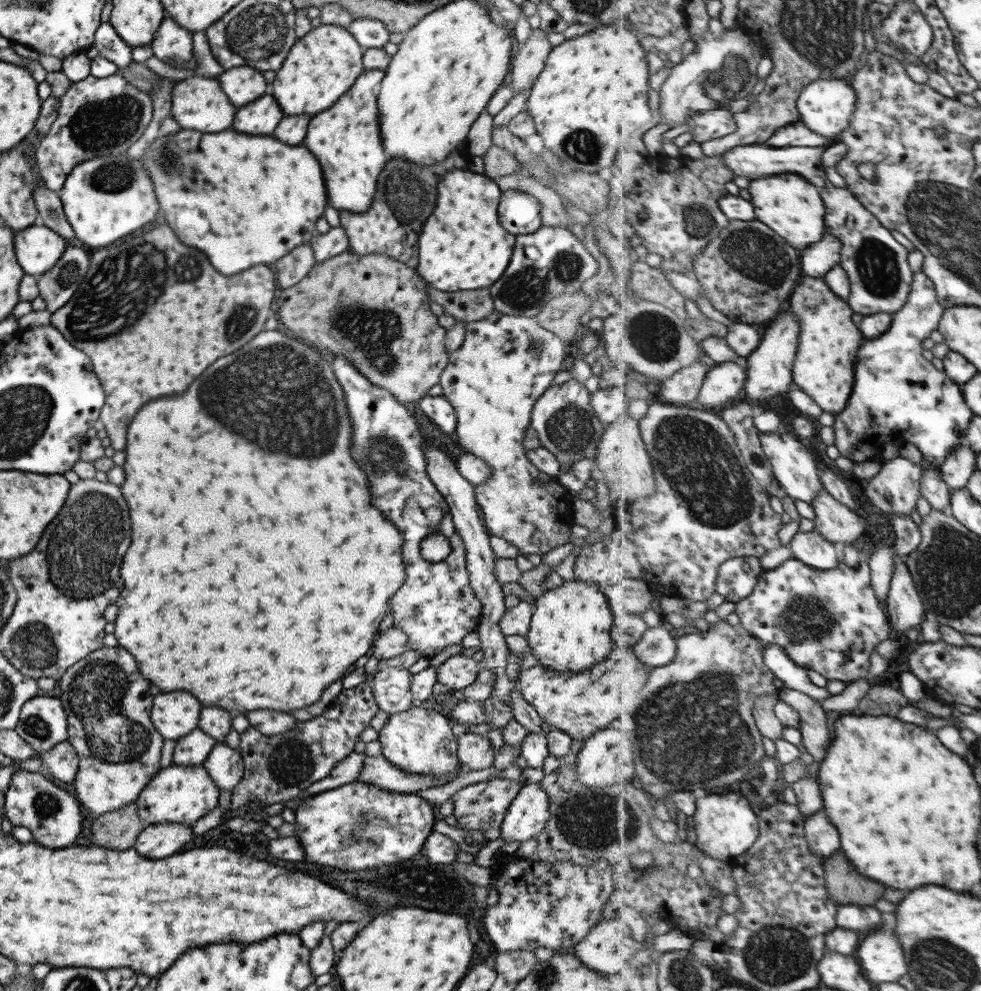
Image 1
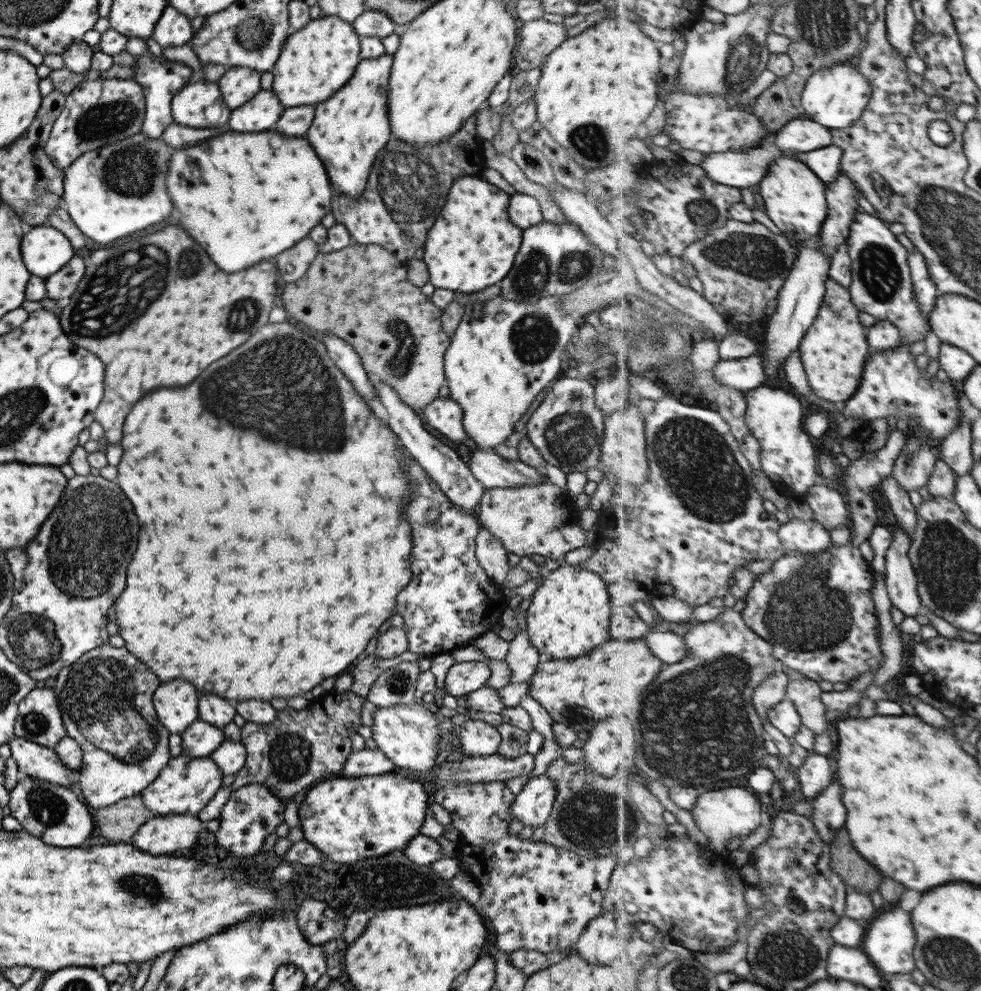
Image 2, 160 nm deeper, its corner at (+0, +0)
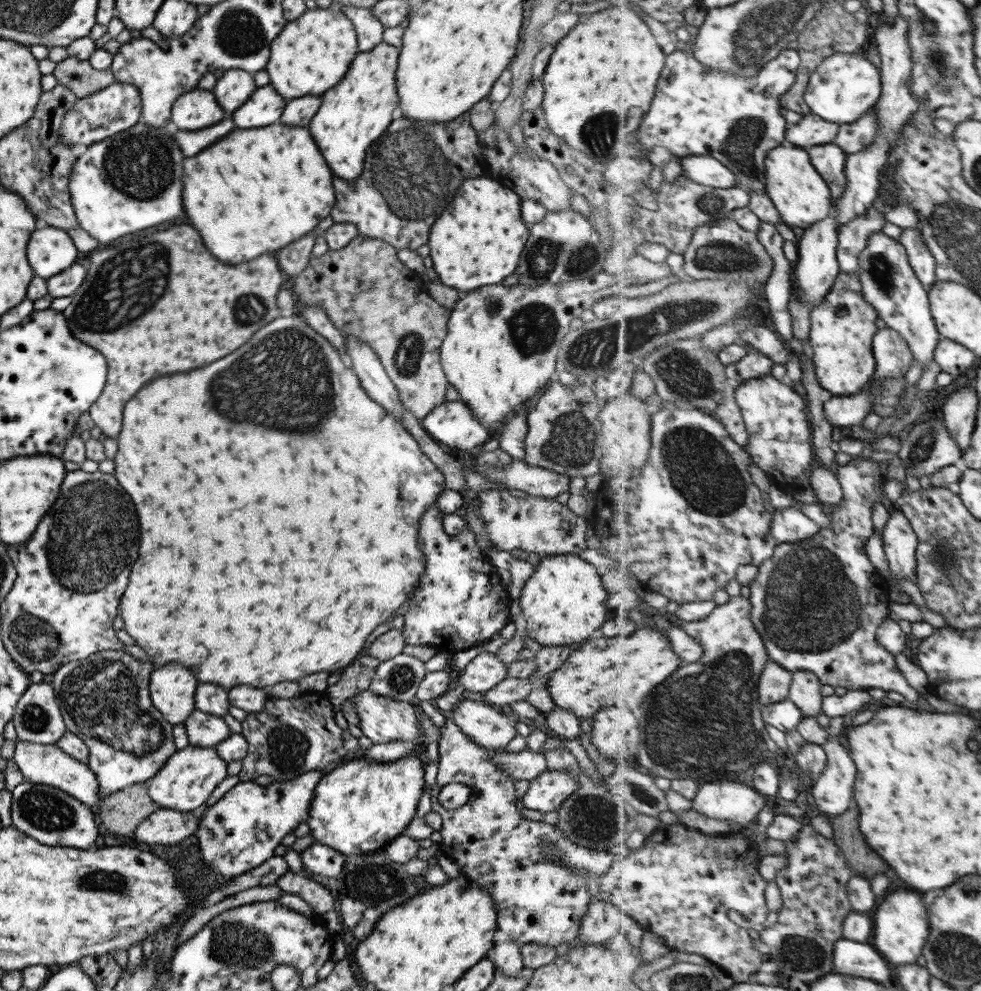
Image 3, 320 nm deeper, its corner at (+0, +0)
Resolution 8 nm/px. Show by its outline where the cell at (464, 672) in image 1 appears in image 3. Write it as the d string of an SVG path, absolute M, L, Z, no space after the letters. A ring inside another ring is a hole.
M481 651L465 665L460 676L453 674L452 679L452 685L462 690L483 694L505 679L505 665L495 653Z

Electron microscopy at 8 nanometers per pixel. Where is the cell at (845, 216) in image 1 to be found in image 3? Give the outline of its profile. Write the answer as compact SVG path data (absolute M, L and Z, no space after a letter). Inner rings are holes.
M883 232L873 233L867 249L859 257L859 271L864 297L872 304L885 322L887 328L893 329L905 338L913 351L922 370L936 358L936 346L943 337L940 335L933 318L931 300L928 290L917 276L908 258L908 250L899 240Z

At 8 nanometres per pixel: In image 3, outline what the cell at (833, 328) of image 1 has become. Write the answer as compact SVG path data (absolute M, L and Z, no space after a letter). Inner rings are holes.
M841 272L823 302L810 313L809 342L814 352L810 361L829 396L852 395L866 390L876 374L873 339L879 332L877 309L864 297L860 274Z

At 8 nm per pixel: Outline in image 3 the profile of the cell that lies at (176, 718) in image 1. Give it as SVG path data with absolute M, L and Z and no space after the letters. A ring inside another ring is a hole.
M163 664L149 674L152 706L172 726L182 723L194 710L197 680L183 664Z

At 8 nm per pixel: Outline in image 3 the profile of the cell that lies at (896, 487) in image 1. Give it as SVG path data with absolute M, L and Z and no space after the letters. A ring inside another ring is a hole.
M944 417L928 419L922 423L914 424L897 454L899 454L908 470L907 475L915 476L917 479L921 478L921 476L931 478L931 476L935 475L935 472L959 462L964 455L961 445L948 429Z

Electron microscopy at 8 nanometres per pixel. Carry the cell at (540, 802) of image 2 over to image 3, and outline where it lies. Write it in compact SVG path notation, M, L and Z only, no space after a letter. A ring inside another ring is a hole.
M545 769L539 776L528 781L528 788L521 798L523 808L542 813L558 811L561 803L578 789L578 776L569 771Z

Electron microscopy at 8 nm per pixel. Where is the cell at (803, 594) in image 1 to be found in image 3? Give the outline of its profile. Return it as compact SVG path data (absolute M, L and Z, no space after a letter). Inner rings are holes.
M868 457L868 459L853 458L846 465L836 467L838 474L838 479L840 480L842 487L844 488L844 500L839 505L831 506L828 509L830 515L831 524L825 528L822 527L820 533L817 533L812 539L800 540L797 543L781 543L775 547L774 555L768 558L760 567L759 574L755 581L750 584L750 600L753 605L752 619L756 624L757 630L764 637L766 647L768 648L768 655L771 660L775 661L779 665L783 666L785 669L790 671L809 671L813 672L823 684L829 684L833 686L842 686L843 688L851 690L869 690L869 689L882 689L887 692L893 690L893 692L901 692L907 700L913 700L917 702L919 700L919 694L913 686L909 686L907 678L901 674L901 670L897 668L896 656L890 653L878 639L877 633L884 623L884 620L889 616L889 604L891 600L892 590L890 589L890 584L887 583L885 578L877 573L877 568L871 564L867 552L865 552L865 542L873 536L875 528L873 528L873 504L879 502L879 496L875 492L875 484L879 484L881 479L885 479L885 471L881 472L879 467L879 462L873 461Z

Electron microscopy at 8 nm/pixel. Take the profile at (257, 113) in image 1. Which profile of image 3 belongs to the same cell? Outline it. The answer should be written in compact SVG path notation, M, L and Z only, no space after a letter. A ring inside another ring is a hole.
M271 86L257 88L249 100L231 114L235 128L257 128L277 122L285 100Z

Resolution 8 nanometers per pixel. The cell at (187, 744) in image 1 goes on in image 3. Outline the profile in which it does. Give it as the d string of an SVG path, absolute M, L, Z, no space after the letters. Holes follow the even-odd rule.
M194 709L182 723L188 745L191 746L214 748L216 744L230 736L223 718L205 714L201 710Z

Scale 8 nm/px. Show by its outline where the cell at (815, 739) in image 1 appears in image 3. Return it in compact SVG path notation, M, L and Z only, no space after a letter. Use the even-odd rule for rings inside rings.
M794 671L789 700L801 709L805 716L815 717L821 712L823 704L822 686L823 683L813 672Z

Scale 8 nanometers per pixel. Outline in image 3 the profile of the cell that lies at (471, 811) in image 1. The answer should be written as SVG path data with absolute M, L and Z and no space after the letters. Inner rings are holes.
M446 716L438 735L438 771L434 784L430 786L430 800L431 811L441 818L441 827L438 830L441 836L439 851L458 864L462 876L475 881L492 896L496 912L496 930L505 932L515 944L520 946L533 942L539 946L554 948L563 942L575 943L580 920L585 914L587 903L592 900L582 876L604 873L609 868L616 850L596 851L583 848L563 836L555 825L523 817L516 806L514 778L498 769L492 759L496 751L505 750L477 746L455 726L454 720L449 716ZM449 782L459 782L469 788L468 801L456 810L445 810L437 802L439 790Z

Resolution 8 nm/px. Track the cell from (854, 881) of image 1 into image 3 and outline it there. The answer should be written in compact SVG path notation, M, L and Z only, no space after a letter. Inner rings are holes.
M853 804L847 812L831 819L834 841L844 852L848 864L856 874L867 878L887 870L887 862L867 844L865 836L859 830L859 808Z

